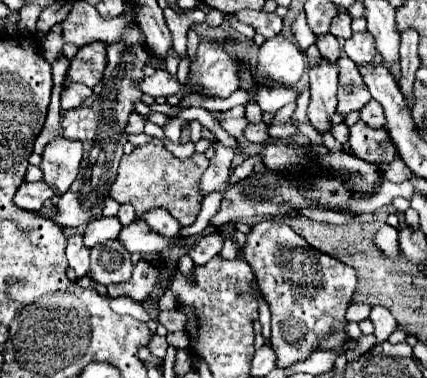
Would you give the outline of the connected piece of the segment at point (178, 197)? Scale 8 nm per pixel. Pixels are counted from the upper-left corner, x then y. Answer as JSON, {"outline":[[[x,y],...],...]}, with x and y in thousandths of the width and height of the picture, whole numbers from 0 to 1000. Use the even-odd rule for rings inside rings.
{"outline":[[[356,365],[337,386],[319,386],[309,407],[286,413],[276,466],[258,497],[258,524],[281,540],[309,540],[319,577],[333,577],[351,550],[389,550],[426,598],[450,598],[464,561],[473,519],[464,519],[464,476],[487,444],[487,418],[478,407],[454,407],[450,418],[422,429],[407,418],[375,370]]]}

